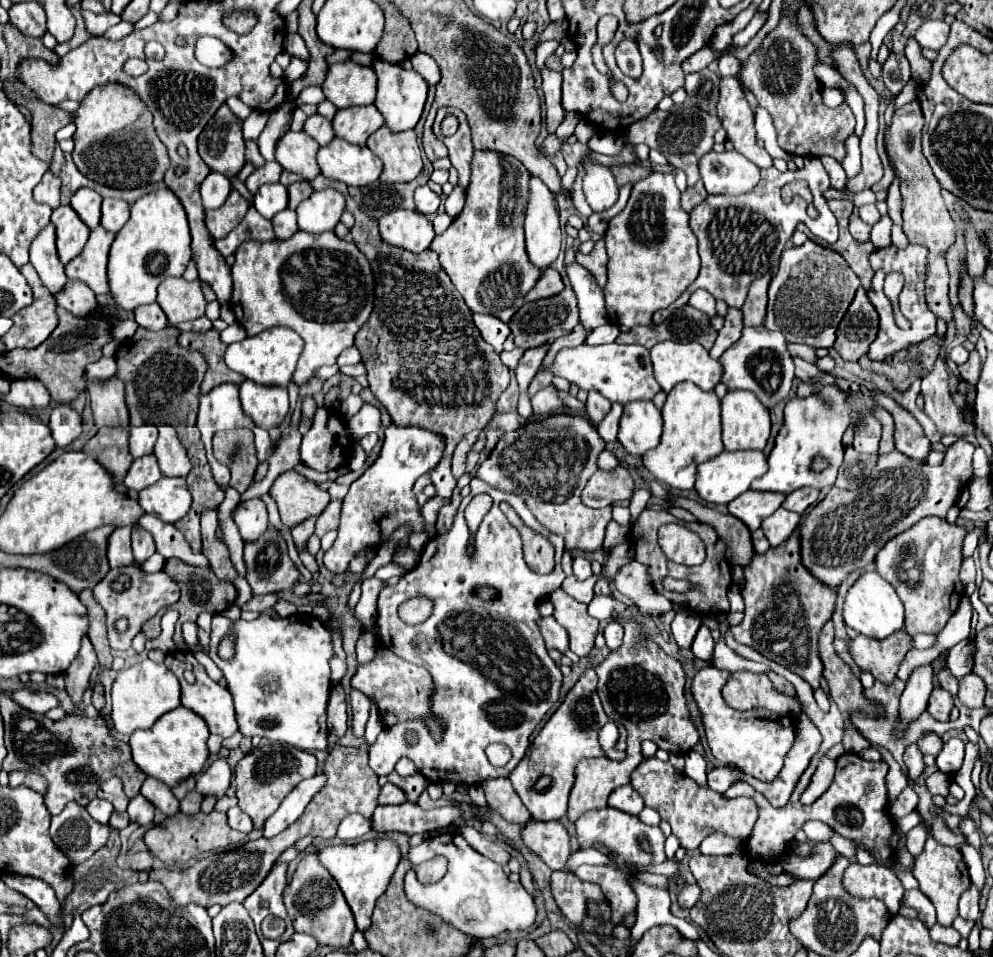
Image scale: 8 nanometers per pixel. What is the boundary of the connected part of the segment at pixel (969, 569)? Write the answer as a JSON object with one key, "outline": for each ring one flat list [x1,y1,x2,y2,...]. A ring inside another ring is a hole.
{"outline":[[968,558,966,562,962,562,962,568,960,568,960,580,962,580,962,584,966,586,966,594,968,594,968,596,970,596,970,594,976,590,974,578,976,578,974,560,972,560,972,558]]}

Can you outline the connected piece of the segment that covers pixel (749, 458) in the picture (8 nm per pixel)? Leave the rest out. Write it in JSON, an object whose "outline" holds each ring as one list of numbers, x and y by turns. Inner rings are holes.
{"outline":[[742,450,742,452,720,452,718,456,702,462,698,466,698,480,696,480,696,490,698,494,706,500,706,502,714,502,714,504,728,504,732,502,736,496,740,496,742,492,746,492,750,488,750,482,754,478,764,476,768,470,768,462,766,456,762,452,750,452,750,450]]}

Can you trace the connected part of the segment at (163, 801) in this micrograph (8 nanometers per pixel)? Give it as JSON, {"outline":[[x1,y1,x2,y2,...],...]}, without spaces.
{"outline":[[146,778,146,782,142,784,140,794,142,794,144,798,148,798,148,800,150,800,158,810,162,810,166,816,172,816,172,814,176,814,176,812,180,810,180,802,178,802,178,798,172,794,172,790,170,790,166,784,162,784,162,782,154,780,154,778]]}

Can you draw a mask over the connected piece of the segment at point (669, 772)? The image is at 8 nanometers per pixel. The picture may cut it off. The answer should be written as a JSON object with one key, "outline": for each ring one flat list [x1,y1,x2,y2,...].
{"outline":[[658,758,640,762,640,766,632,772,632,786,644,798,646,806,654,808,662,820,672,826,672,834,680,838,680,844,686,850,698,850,700,842,712,832,724,832,742,844,758,820,758,806,752,798,726,800,708,786,698,786,688,776,676,774,670,762,660,762]]}

